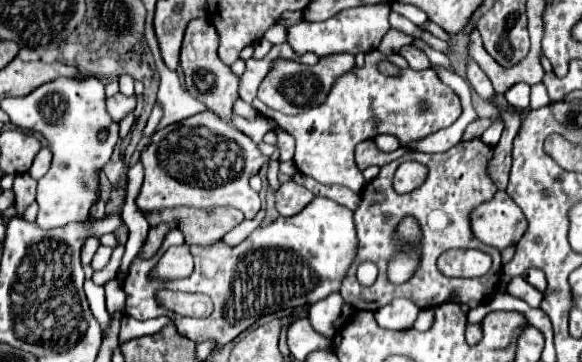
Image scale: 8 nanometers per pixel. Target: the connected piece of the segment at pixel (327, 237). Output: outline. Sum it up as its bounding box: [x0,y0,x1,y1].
[123,199,359,345]

